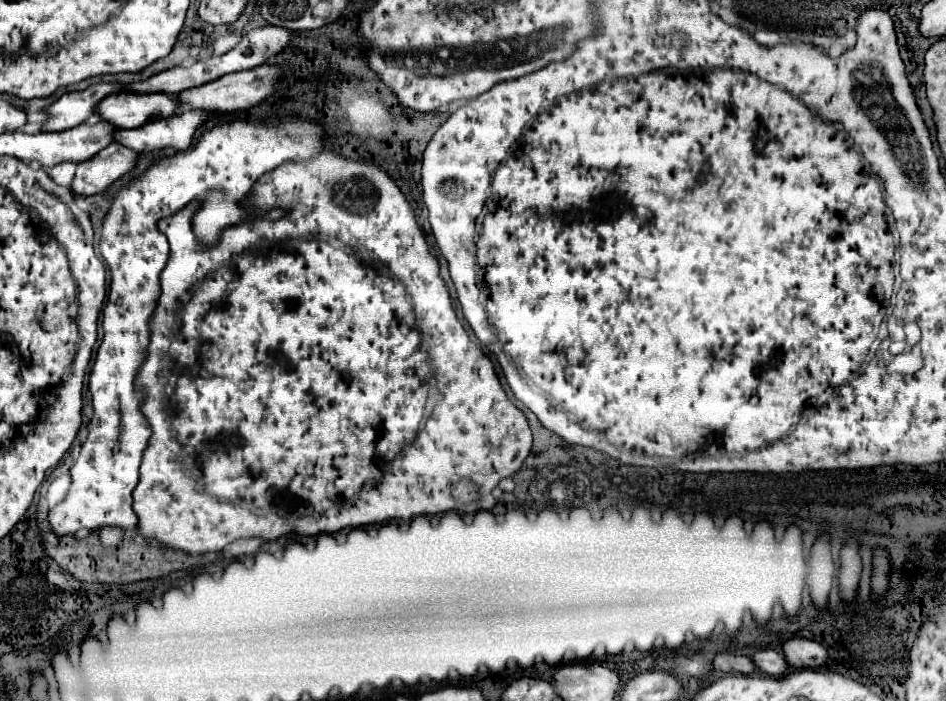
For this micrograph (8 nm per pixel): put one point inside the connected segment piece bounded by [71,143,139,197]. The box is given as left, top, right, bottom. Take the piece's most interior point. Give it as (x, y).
(93, 176)

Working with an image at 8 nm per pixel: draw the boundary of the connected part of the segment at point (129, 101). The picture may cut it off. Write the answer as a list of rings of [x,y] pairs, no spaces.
[[[113,93],[99,103],[99,115],[119,129],[135,129],[147,121],[169,117],[181,109],[179,101],[167,93]]]

